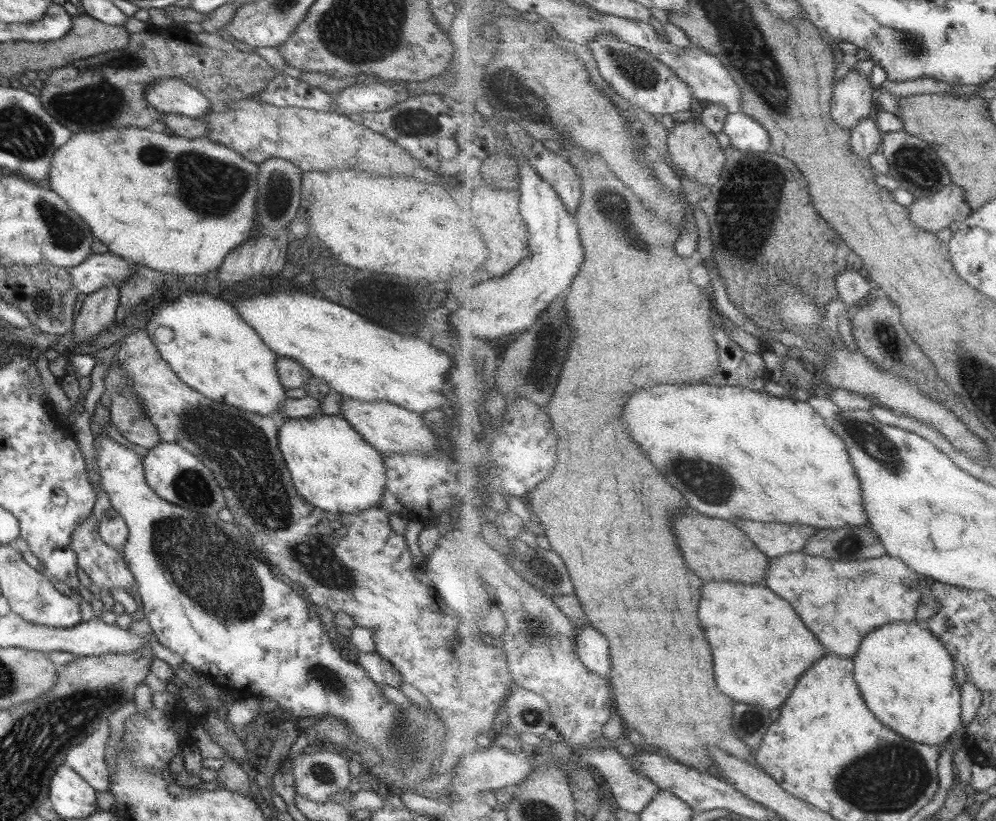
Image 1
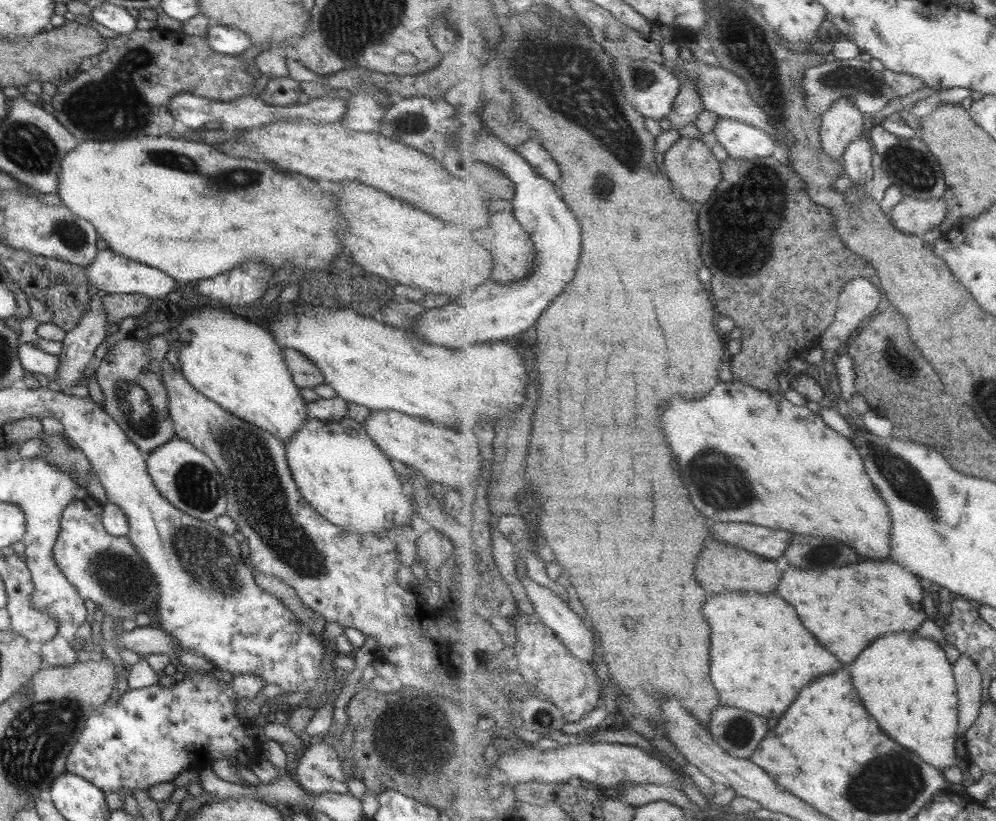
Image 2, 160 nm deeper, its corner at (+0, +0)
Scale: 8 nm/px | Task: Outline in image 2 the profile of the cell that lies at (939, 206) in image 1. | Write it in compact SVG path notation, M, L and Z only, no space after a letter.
M905 195L889 217L901 232L921 236L943 223L948 218L948 210L943 196L923 200Z

